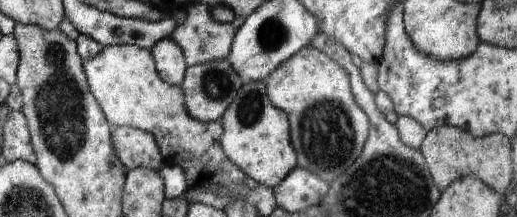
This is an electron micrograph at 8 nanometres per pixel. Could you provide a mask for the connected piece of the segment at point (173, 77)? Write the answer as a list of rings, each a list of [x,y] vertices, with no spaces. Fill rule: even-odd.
[[[170,38],[158,41],[150,50],[161,80],[169,85],[181,86],[188,68],[180,47]]]

